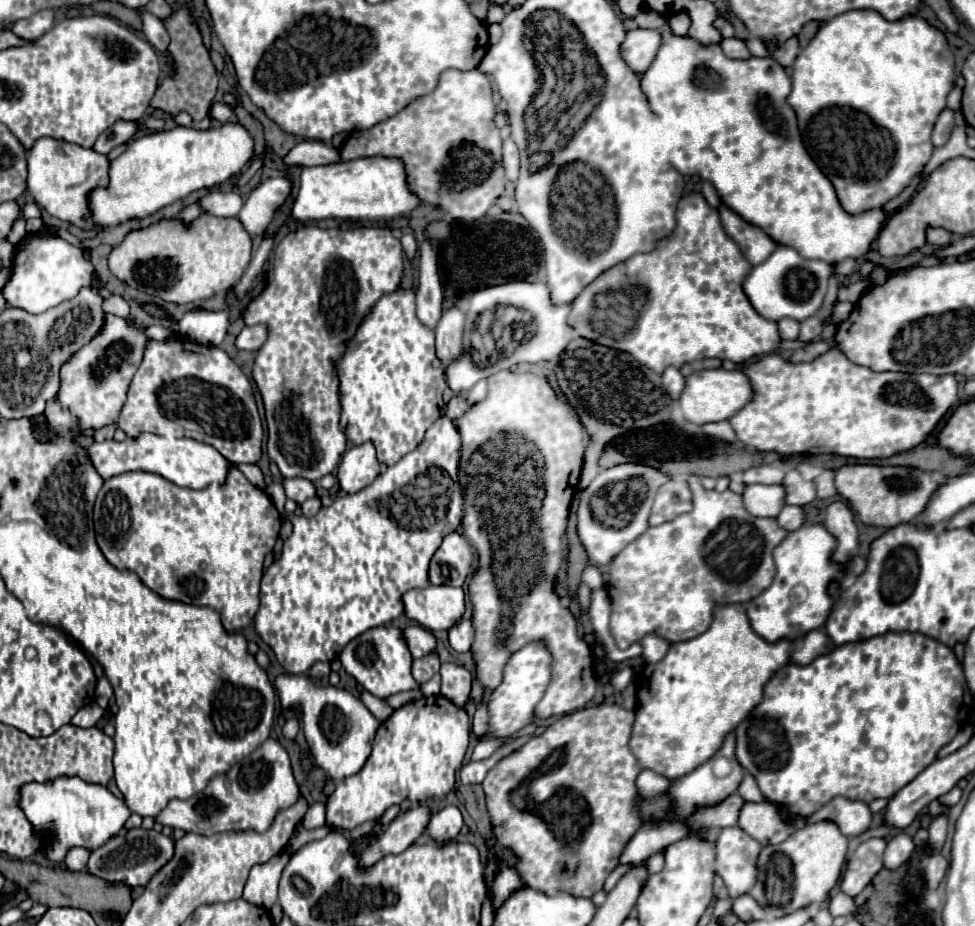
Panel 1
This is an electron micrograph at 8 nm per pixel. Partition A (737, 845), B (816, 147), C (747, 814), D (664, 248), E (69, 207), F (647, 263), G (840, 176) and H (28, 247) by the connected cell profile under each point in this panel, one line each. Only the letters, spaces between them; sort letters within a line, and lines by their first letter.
A
B G
C
D F
E
H

